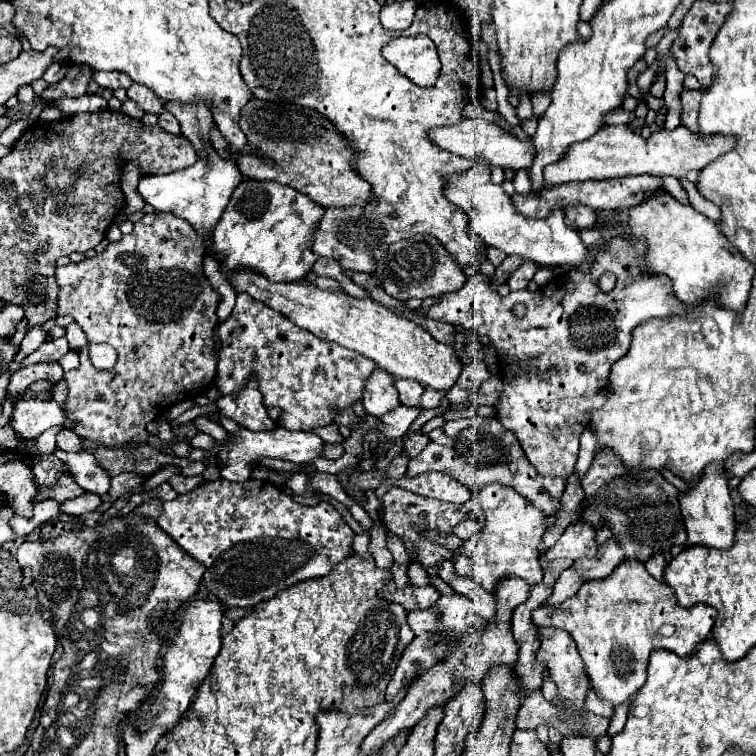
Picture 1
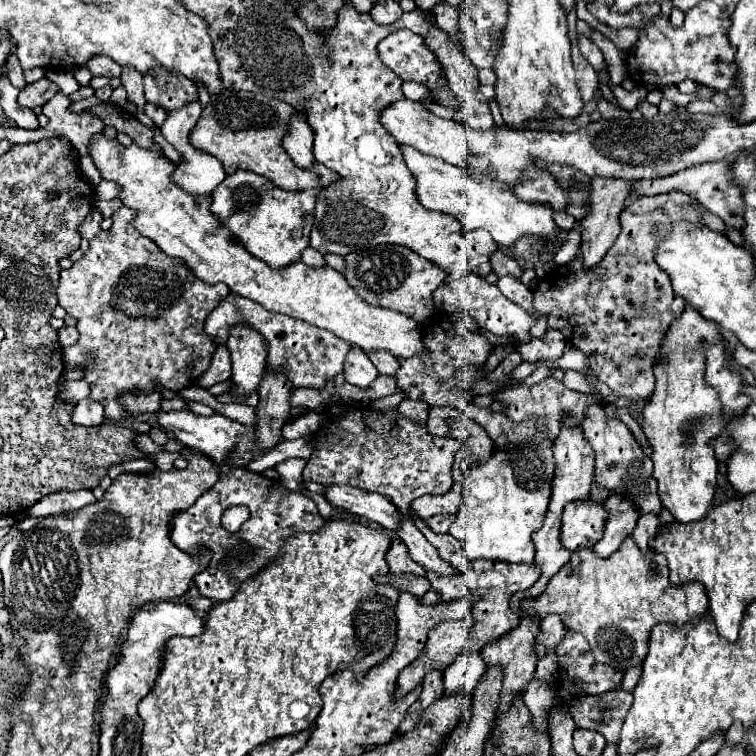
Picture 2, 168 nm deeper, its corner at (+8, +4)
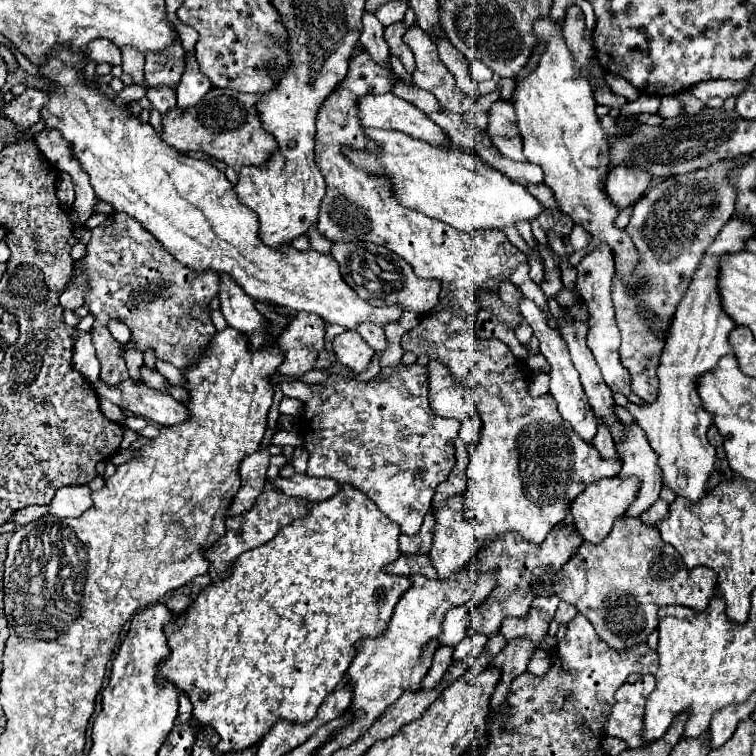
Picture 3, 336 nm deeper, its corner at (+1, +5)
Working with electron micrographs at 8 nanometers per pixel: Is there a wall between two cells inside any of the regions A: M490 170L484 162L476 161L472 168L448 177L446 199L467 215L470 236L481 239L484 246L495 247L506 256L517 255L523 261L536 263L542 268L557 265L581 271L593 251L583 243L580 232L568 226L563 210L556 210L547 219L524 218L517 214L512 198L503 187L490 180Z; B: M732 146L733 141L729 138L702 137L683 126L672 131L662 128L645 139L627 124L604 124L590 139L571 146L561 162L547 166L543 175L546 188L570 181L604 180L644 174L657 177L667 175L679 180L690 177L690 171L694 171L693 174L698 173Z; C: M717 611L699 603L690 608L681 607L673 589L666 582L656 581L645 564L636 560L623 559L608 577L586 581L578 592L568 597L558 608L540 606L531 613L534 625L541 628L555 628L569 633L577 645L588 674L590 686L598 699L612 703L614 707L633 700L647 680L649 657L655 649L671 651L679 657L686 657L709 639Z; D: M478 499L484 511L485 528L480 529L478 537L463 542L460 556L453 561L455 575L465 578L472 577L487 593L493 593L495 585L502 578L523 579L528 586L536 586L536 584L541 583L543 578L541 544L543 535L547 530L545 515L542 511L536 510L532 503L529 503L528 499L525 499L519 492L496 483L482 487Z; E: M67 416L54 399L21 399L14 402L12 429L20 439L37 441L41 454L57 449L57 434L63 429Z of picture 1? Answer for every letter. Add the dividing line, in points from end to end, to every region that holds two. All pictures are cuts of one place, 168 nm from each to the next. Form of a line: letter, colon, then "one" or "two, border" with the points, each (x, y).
A: one
B: one
C: one
D: one
E: two, border (62, 426), (55, 425), (47, 428), (35, 440)

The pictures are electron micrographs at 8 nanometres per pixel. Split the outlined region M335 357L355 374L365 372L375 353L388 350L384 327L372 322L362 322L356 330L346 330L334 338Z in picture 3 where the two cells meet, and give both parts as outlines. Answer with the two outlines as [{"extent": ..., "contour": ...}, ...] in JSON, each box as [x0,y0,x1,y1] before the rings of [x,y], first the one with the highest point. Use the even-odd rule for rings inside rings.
[{"extent":[356,322,388,355],"contour":[[[362,322],[362,324],[356,327],[356,332],[376,353],[383,355],[388,350],[384,327],[376,326],[372,322]]]},{"extent":[332,329,376,374],"contour":[[[345,329],[332,342],[336,359],[355,374],[365,372],[376,353],[363,338],[360,338],[356,330]]]}]

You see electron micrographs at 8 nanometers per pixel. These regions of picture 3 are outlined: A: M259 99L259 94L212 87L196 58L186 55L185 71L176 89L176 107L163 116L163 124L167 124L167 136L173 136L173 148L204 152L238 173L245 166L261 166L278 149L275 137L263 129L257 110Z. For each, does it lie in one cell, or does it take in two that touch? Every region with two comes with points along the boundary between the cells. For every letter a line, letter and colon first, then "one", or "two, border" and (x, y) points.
A: two, border (212, 87), (196, 104), (186, 110), (175, 107)

